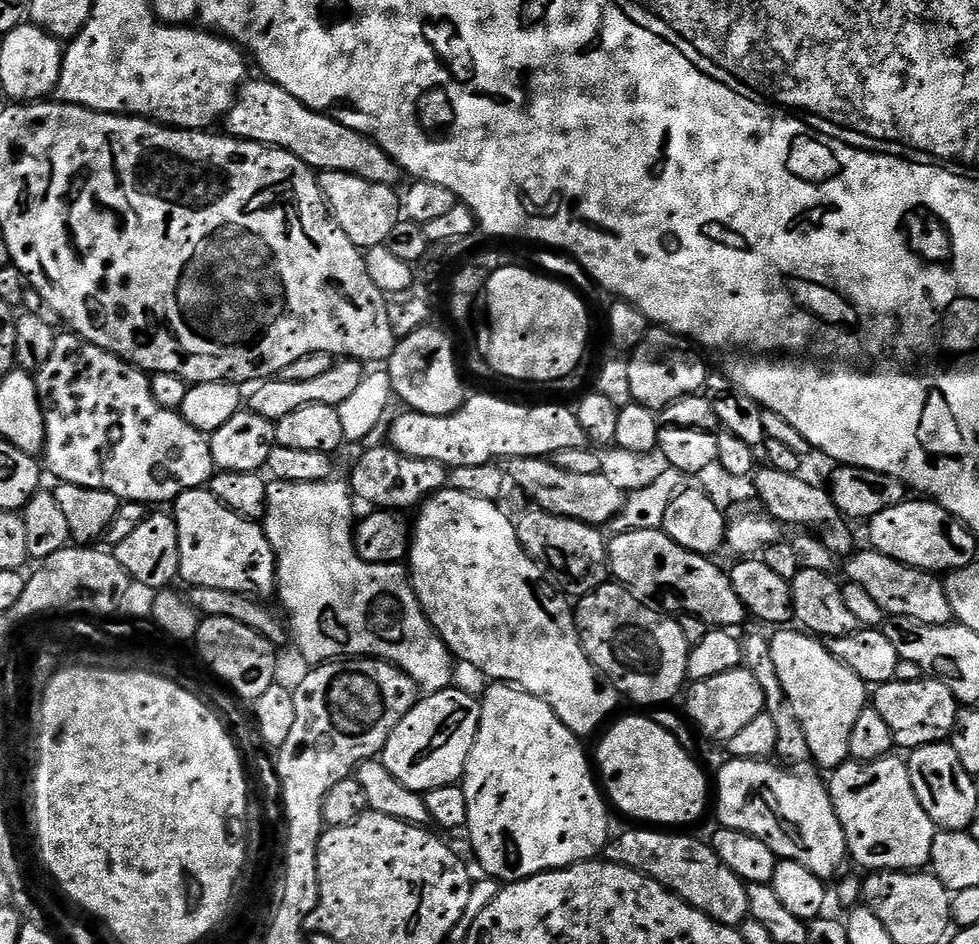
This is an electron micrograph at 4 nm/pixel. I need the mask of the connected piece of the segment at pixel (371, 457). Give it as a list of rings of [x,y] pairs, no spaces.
[[[383,446],[369,452],[361,451],[355,457],[356,465],[352,468],[350,491],[357,501],[365,500],[376,510],[401,510],[424,503],[428,497],[441,492],[449,483],[449,469],[438,462],[430,462],[422,458],[403,456],[391,446]]]

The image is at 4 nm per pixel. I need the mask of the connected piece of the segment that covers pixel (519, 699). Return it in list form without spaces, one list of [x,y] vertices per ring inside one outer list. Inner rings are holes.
[[[492,682],[487,686],[489,688],[485,690],[484,696],[482,695],[480,700],[480,729],[476,735],[474,746],[470,750],[470,758],[466,762],[462,777],[462,787],[466,794],[466,806],[468,807],[466,833],[468,832],[468,840],[472,843],[472,852],[476,855],[477,862],[484,867],[483,875],[501,882],[515,882],[528,880],[540,872],[554,872],[558,868],[570,868],[573,864],[583,864],[597,859],[610,843],[610,835],[608,836],[609,805],[606,803],[605,797],[602,795],[601,785],[594,775],[589,753],[587,756],[583,746],[580,745],[583,744],[581,737],[575,736],[556,717],[554,710],[545,700],[539,700],[537,696],[531,696],[529,692],[524,692],[520,688],[503,682]]]

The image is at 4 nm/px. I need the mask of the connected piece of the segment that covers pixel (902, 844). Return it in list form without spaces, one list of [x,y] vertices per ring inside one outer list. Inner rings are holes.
[[[899,755],[883,756],[881,760],[869,760],[867,762],[845,762],[831,773],[832,777],[827,777],[828,793],[832,799],[834,810],[838,814],[838,822],[842,822],[842,830],[846,834],[846,842],[848,843],[848,854],[853,861],[857,860],[862,867],[867,870],[883,870],[886,872],[906,872],[909,870],[920,870],[931,861],[932,843],[937,834],[937,827],[933,824],[932,819],[926,814],[926,810],[922,810],[922,802],[918,802],[918,798],[914,794],[914,786],[910,782],[910,774],[908,773],[908,765],[903,759],[899,760]]]

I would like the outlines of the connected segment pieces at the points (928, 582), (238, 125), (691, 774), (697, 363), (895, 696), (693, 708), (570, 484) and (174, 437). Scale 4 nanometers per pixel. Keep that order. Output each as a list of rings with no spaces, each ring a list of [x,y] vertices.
[[[875,550],[857,551],[847,557],[844,568],[845,577],[858,583],[866,593],[878,602],[888,616],[905,616],[914,618],[923,624],[951,624],[954,617],[950,598],[944,589],[945,581],[939,575],[896,561],[892,557]]]
[[[249,79],[241,87],[236,103],[226,117],[227,135],[237,140],[250,140],[253,144],[267,144],[270,148],[286,150],[313,170],[345,172],[366,182],[399,185],[402,169],[372,137],[342,126],[325,113],[307,108],[305,104],[298,102],[298,98],[294,98],[271,80],[259,79]]]
[[[622,716],[599,737],[600,749],[597,750],[596,756],[594,752],[594,764],[598,769],[598,776],[607,799],[613,805],[616,803],[626,815],[633,816],[636,822],[643,822],[648,826],[692,824],[695,820],[702,819],[704,807],[707,804],[709,807],[710,804],[710,780],[709,777],[708,780],[704,777],[699,762],[695,760],[697,757],[687,752],[676,741],[674,734],[658,726],[655,719],[648,717],[647,720],[644,716]]]
[[[653,327],[628,360],[633,401],[653,410],[663,410],[682,398],[703,393],[710,368],[704,365],[699,354],[701,355],[683,335],[669,332],[667,328]]]
[[[897,678],[891,680],[889,684],[881,684],[874,692],[874,706],[878,714],[882,714],[882,719],[890,726],[890,730],[896,739],[896,748],[911,750],[921,748],[927,744],[943,744],[951,737],[956,729],[956,713],[958,711],[958,701],[956,695],[951,692],[941,680],[935,678],[920,678],[924,680],[903,680]]]
[[[745,666],[730,670],[726,674],[714,674],[714,678],[695,681],[691,687],[687,689],[687,692],[689,691],[687,719],[712,740],[727,742],[765,711],[762,687]]]
[[[515,456],[507,461],[506,476],[513,484],[516,483],[530,499],[536,500],[535,507],[541,512],[549,512],[555,516],[565,516],[571,520],[580,520],[584,524],[593,526],[608,526],[623,510],[626,493],[613,485],[608,478],[601,474],[570,474],[562,470],[551,459],[538,456]]]
[[[75,334],[57,335],[54,351],[46,366],[35,373],[36,389],[44,415],[46,438],[43,463],[61,484],[73,484],[90,490],[106,490],[122,502],[164,504],[175,502],[184,492],[202,488],[214,475],[209,437],[186,422],[179,411],[160,408],[154,402],[149,373],[128,363],[113,352],[94,346]]]

